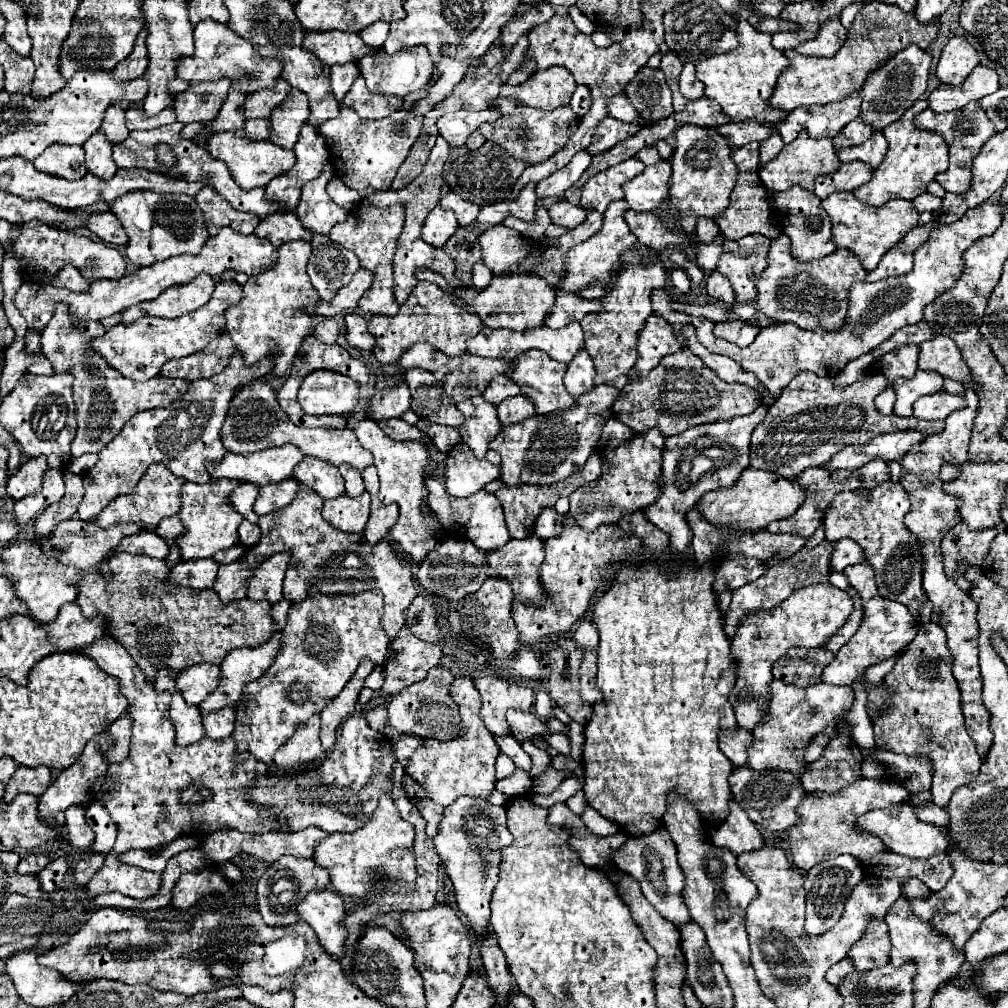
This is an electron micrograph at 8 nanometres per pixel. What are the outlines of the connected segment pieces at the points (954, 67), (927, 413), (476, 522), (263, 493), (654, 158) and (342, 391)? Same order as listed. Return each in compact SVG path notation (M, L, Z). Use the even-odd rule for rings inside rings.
M951 38L951 42L947 42L945 50L941 52L935 74L943 84L957 86L977 64L977 52L969 42L965 38Z
M939 390L935 394L923 396L913 404L913 416L927 418L927 420L945 420L951 412L965 406L965 400L961 396L947 394L945 390Z
M431 444L431 452L435 452L435 464L439 464L439 468L435 468L435 472L431 472L431 476L425 480L425 484L429 490L429 506L437 514L443 528L445 530L453 528L453 532L465 534L465 538L469 538L481 550L495 550L495 548L501 548L503 544L507 544L511 540L511 536L509 536L509 530L505 526L503 506L499 504L499 498L495 496L495 492L479 490L469 498L449 496L445 490L445 480L443 480L443 468L445 468L447 456L443 452L439 452L435 448L435 444Z
M295 478L283 480L281 484L261 486L259 488L259 498L255 500L255 512L259 516L275 512L275 510L287 506L295 498L297 492L299 492L299 482Z
M645 146L645 148L639 150L635 156L637 156L643 164L657 164L659 160L663 160L663 158L659 156L659 152L657 152L655 146Z
M319 370L307 374L297 394L305 414L349 414L359 402L359 384L339 372Z

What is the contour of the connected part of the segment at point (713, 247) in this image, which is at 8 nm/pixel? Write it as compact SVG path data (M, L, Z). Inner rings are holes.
M719 234L711 244L701 244L701 242L695 244L695 260L703 272L713 272L717 268L723 242L725 242L725 236Z

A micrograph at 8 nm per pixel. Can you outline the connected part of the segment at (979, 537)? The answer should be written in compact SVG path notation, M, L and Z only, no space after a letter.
M965 522L951 528L943 538L943 556L945 556L945 576L953 578L961 590L971 590L971 584L963 578L963 564L981 566L983 558L989 552L993 538L1007 528L999 524L983 532L971 532Z

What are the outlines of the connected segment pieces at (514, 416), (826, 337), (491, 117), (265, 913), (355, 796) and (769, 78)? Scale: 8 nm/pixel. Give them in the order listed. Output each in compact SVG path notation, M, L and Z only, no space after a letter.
M525 396L505 398L505 400L497 406L497 418L499 418L501 426L519 424L519 422L527 420L527 418L533 416L533 414L535 414L535 406L533 406L531 400L527 400Z
M983 202L969 210L959 222L941 224L939 228L931 230L929 240L915 250L915 264L913 270L905 276L891 276L879 282L855 282L851 286L851 298L849 298L849 314L847 322L839 332L827 332L823 328L815 330L801 330L795 324L771 324L759 330L757 338L751 346L739 348L727 340L719 340L713 336L713 322L687 316L683 312L677 312L669 306L673 300L665 290L657 290L651 296L653 310L657 316L663 316L673 328L675 336L679 338L679 328L683 324L693 324L697 338L703 346L707 346L715 354L723 354L739 362L747 372L753 372L755 378L763 384L763 388L771 394L771 398L777 398L777 394L791 382L791 378L801 372L809 370L817 376L837 376L843 366L861 354L867 354L875 350L881 342L885 342L889 336L893 336L895 330L917 324L923 318L923 310L927 304L931 304L939 294L947 292L955 280L959 280L959 272L963 270L963 254L965 250L979 238L991 236L999 224L1001 214L1007 210L1007 204L1003 202Z
M459 110L453 114L445 114L437 120L439 134L451 144L451 146L463 146L471 132L475 132L481 124L493 124L499 118L497 110L481 110L481 112L469 112Z
M283 856L281 860L273 862L265 874L257 882L257 908L267 926L289 926L299 920L295 912L299 900L303 900L311 890L325 890L329 886L329 872L315 864L315 860Z
M351 716L343 724L337 736L337 742L333 744L331 752L327 754L327 758L323 760L319 768L299 772L299 774L287 774L287 776L267 776L267 778L261 776L255 784L255 790L249 792L249 800L257 804L273 806L273 812L279 814L279 818L285 820L293 832L303 830L307 826L317 826L329 834L355 832L363 824L367 824L367 820L371 820L371 814L377 808L379 796L393 792L393 766L397 764L393 750L395 750L393 742L385 734L369 728L363 716Z
M741 18L737 20L737 34L739 34L739 46L731 52L701 60L697 64L697 78L705 84L705 96L715 100L731 120L743 122L743 120L755 118L771 128L769 138L763 140L761 148L759 148L761 150L759 166L761 166L761 164L771 162L783 148L783 138L777 132L775 124L785 120L787 114L767 106L767 100L775 88L777 76L783 72L783 68L789 66L789 60L785 58L785 54L781 50L773 48L771 34L757 32L749 22L745 22Z

